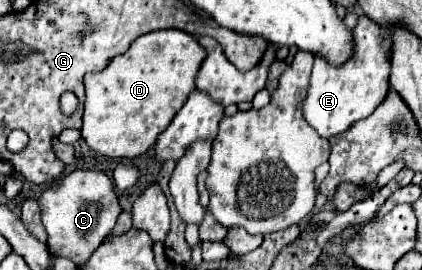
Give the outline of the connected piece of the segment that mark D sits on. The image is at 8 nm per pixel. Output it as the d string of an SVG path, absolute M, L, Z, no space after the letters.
M156 30L136 38L132 46L124 54L116 56L102 72L84 76L86 104L84 104L84 116L82 116L84 124L80 130L84 142L94 152L110 158L136 158L148 152L148 148L154 146L158 134L168 128L178 108L182 108L192 88L196 88L194 80L204 56L206 56L206 50L196 42L194 36L186 32Z

